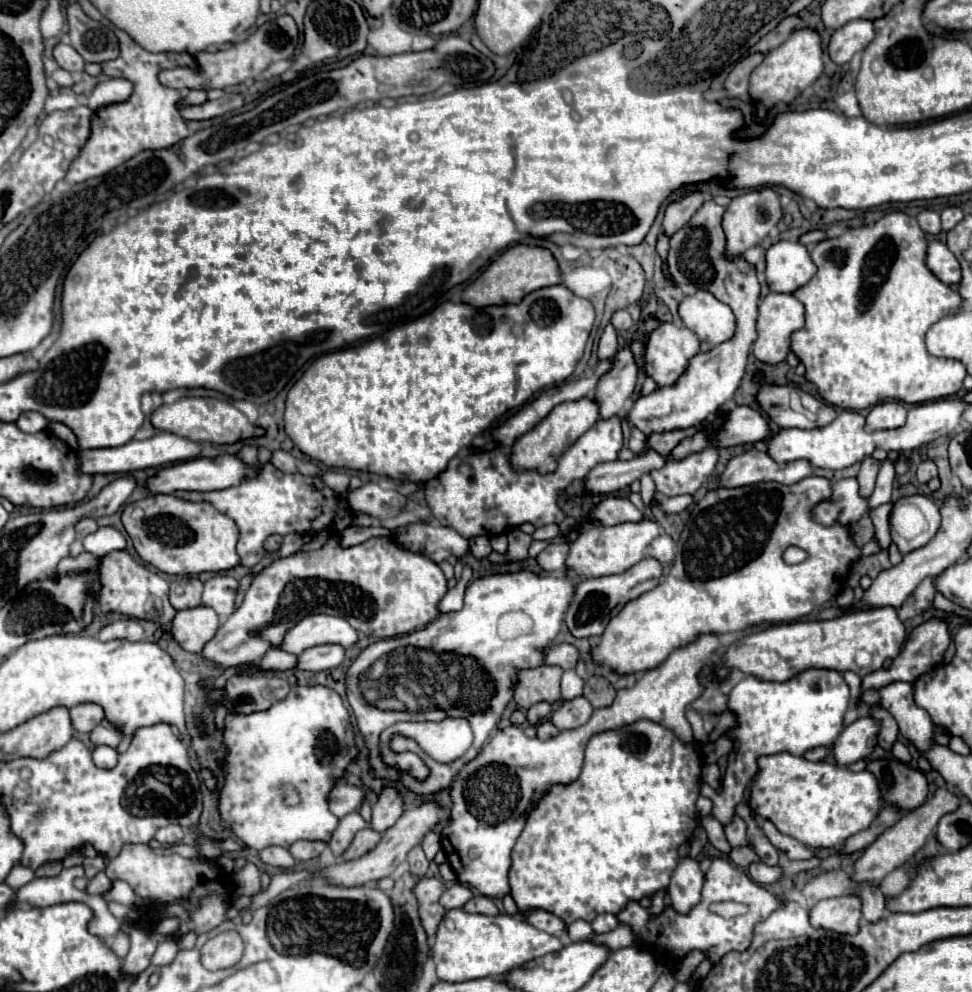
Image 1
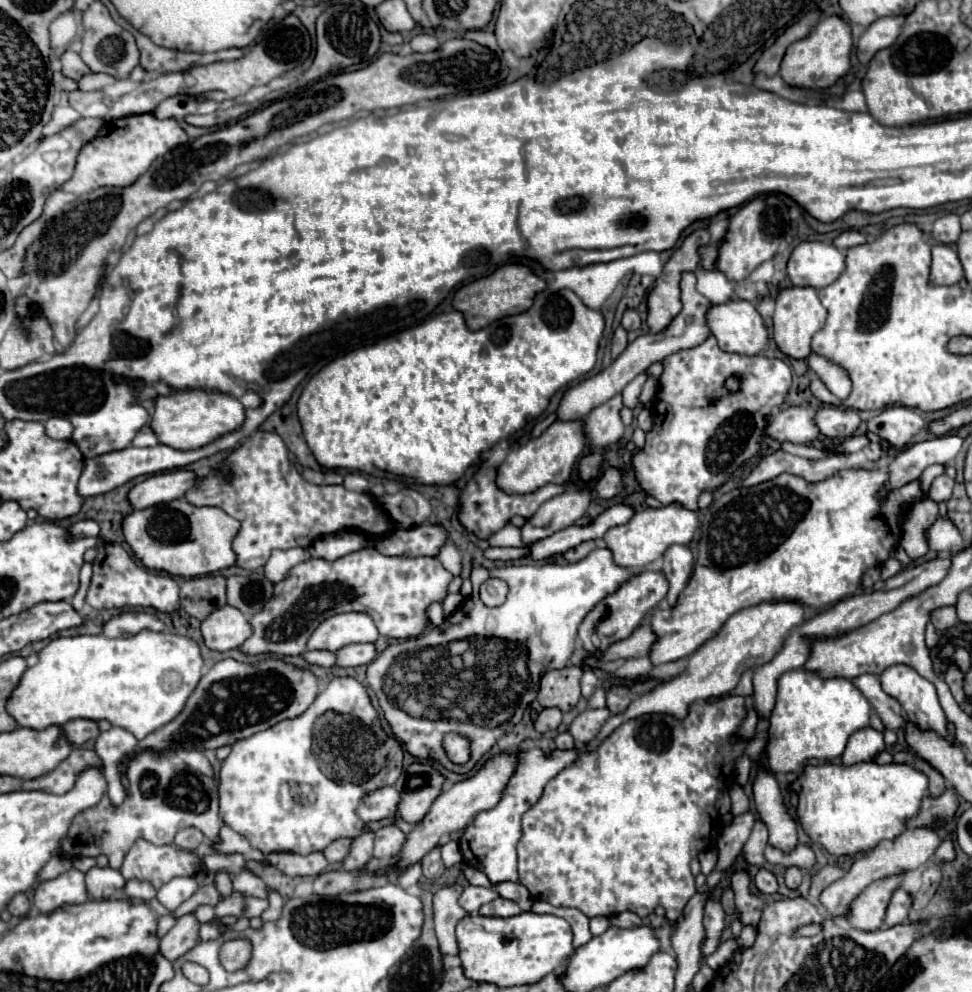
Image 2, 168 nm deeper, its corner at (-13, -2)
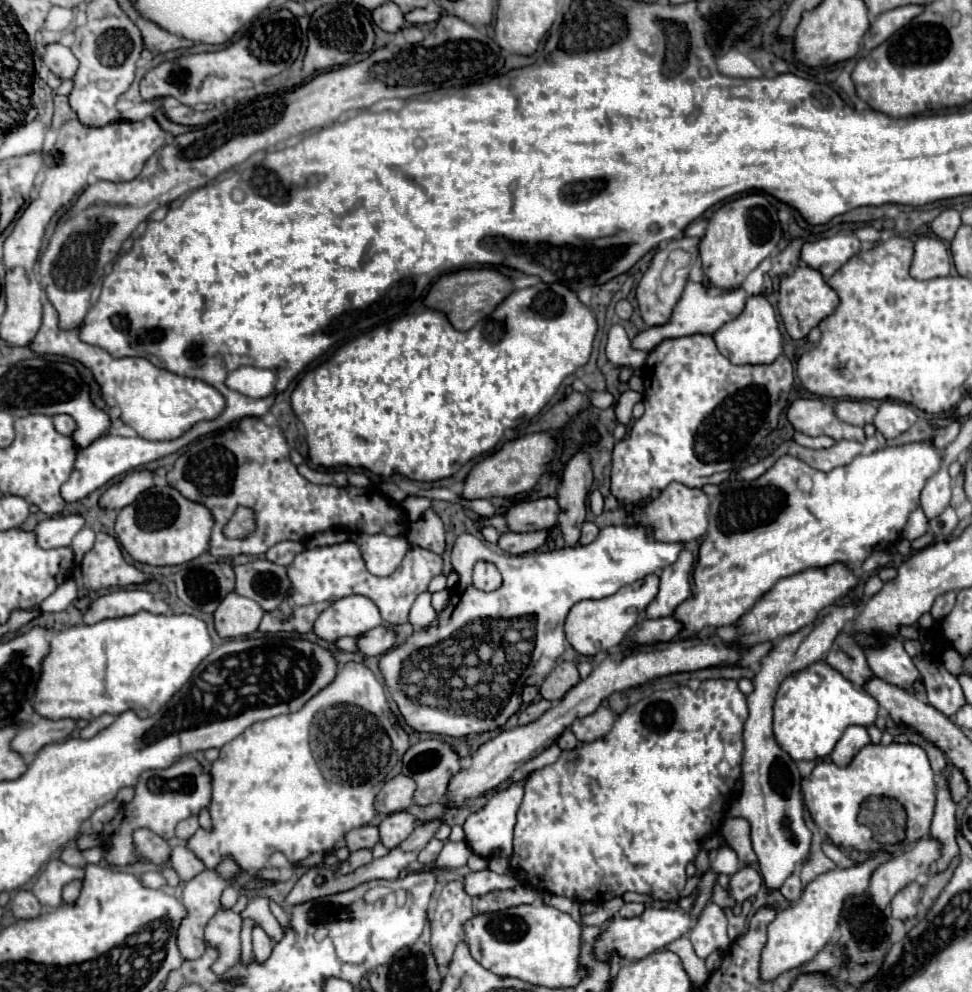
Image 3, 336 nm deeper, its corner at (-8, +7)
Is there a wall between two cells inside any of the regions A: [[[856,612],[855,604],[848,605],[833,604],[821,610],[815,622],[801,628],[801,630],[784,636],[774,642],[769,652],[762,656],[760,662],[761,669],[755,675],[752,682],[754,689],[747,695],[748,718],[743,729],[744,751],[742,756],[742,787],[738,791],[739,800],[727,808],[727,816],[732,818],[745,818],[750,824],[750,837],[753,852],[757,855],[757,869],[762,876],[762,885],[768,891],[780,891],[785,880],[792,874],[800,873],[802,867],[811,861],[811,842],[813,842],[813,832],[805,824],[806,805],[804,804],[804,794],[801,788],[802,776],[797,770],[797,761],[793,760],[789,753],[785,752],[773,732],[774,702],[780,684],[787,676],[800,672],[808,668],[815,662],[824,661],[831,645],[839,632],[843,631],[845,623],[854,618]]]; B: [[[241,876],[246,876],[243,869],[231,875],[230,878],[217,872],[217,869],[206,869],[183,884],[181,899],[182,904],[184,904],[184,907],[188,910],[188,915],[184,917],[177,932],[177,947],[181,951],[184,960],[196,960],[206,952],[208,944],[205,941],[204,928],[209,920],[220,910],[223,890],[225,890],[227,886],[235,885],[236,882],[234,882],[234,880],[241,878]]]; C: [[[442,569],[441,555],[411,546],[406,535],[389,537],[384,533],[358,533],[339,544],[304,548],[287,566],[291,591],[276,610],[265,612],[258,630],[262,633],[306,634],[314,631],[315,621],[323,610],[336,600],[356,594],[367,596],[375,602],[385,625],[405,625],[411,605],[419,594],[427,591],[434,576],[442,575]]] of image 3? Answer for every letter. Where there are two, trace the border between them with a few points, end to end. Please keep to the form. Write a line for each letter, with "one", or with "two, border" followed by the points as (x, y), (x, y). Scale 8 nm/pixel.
A: one
B: one
C: two, border (351, 539), (358, 547), (366, 567), (379, 576), (386, 576), (393, 571), (411, 546)

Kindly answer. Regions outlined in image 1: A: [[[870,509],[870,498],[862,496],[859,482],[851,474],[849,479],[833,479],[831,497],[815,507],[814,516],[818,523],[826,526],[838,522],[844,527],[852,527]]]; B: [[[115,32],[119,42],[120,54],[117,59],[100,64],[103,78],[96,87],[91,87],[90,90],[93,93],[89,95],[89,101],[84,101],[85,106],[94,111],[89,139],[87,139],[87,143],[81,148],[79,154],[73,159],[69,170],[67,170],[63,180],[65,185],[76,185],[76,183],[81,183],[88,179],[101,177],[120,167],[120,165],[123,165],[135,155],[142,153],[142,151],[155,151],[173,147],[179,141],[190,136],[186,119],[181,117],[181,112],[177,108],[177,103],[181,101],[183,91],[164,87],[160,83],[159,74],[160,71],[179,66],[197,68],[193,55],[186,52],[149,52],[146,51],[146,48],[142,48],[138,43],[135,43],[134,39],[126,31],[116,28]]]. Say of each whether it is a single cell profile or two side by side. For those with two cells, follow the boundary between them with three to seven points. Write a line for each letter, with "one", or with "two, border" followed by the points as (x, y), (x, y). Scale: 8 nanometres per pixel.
A: one
B: two, border (103, 77), (126, 78), (132, 84), (133, 90), (127, 100), (106, 104), (94, 112)

